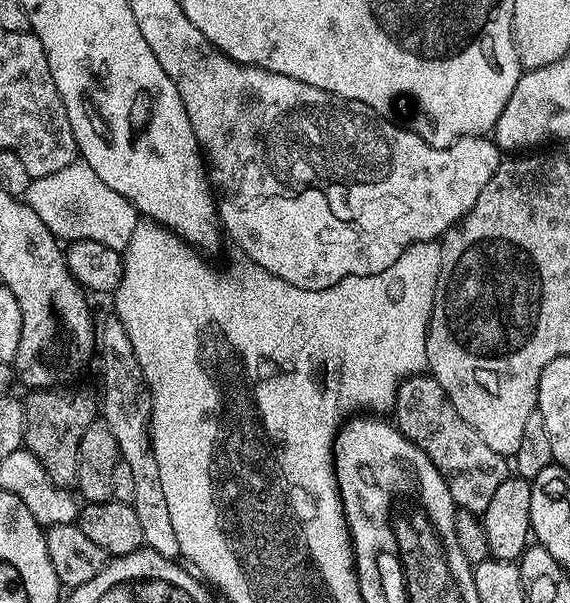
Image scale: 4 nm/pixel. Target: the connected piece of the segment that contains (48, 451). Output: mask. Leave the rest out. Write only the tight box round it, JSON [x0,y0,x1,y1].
[24,389,100,485]

